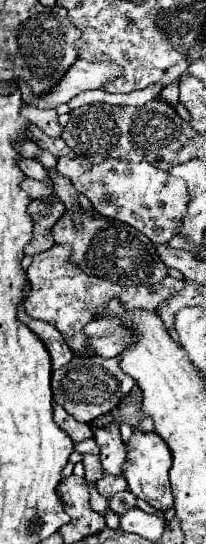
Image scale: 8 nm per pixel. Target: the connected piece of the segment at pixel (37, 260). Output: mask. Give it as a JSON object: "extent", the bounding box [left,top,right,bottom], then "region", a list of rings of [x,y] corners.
{"extent":[24,246,184,356],"region":[[[52,246],[48,252],[42,252],[42,254],[34,256],[30,268],[26,270],[32,290],[30,290],[30,298],[24,300],[24,308],[26,308],[26,312],[32,318],[52,324],[62,334],[62,338],[72,348],[72,352],[78,352],[78,354],[84,354],[84,356],[90,354],[90,350],[86,348],[86,336],[82,332],[82,328],[96,314],[100,314],[100,310],[112,298],[118,298],[126,308],[156,310],[166,298],[174,296],[184,286],[182,280],[174,280],[170,276],[164,278],[158,284],[152,284],[152,286],[122,286],[122,284],[114,284],[110,280],[84,274],[82,270],[78,270],[78,266],[74,266],[68,260],[68,256],[70,256],[70,248],[68,246]]]}

